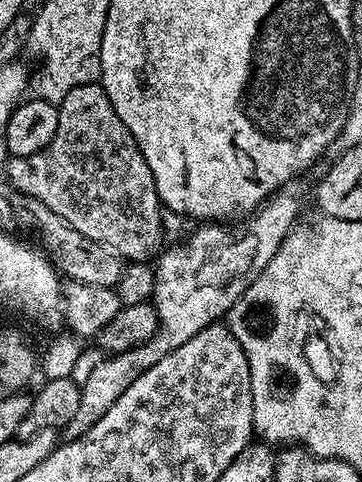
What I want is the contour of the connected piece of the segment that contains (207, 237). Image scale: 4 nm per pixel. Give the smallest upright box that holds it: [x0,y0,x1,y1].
[65,192,299,439]

